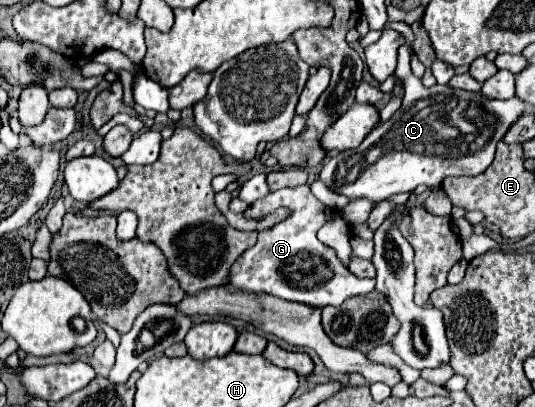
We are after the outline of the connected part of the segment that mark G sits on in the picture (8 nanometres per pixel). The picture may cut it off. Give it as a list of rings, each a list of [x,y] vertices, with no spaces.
[[[307,184],[269,192],[267,196],[249,204],[249,208],[245,210],[245,218],[263,220],[263,216],[271,216],[271,212],[279,210],[279,206],[289,208],[289,216],[267,230],[259,230],[257,244],[245,250],[239,260],[235,260],[235,264],[231,266],[231,286],[247,292],[267,292],[283,300],[303,302],[321,308],[329,304],[339,306],[343,300],[359,294],[369,294],[375,288],[373,278],[357,278],[349,272],[347,266],[343,266],[335,252],[327,248],[327,244],[319,242],[317,230],[327,224],[327,220],[333,220],[337,212],[321,204],[311,194]]]

